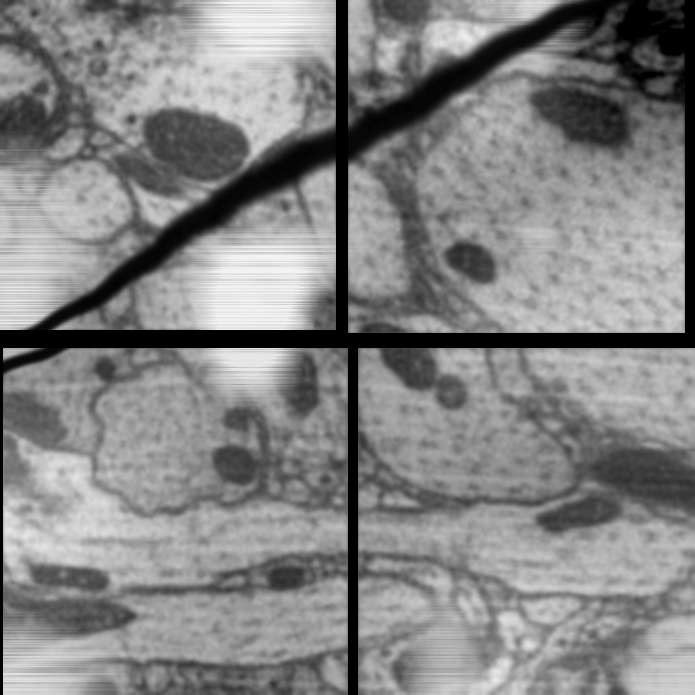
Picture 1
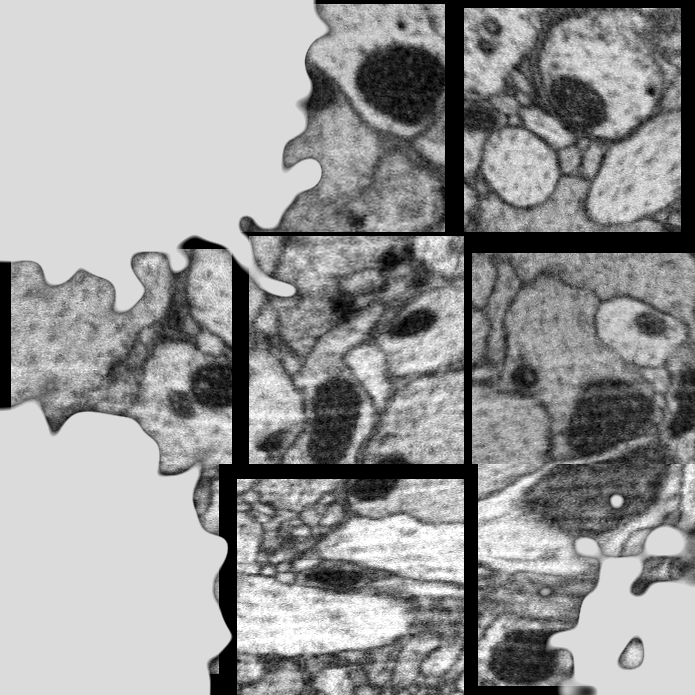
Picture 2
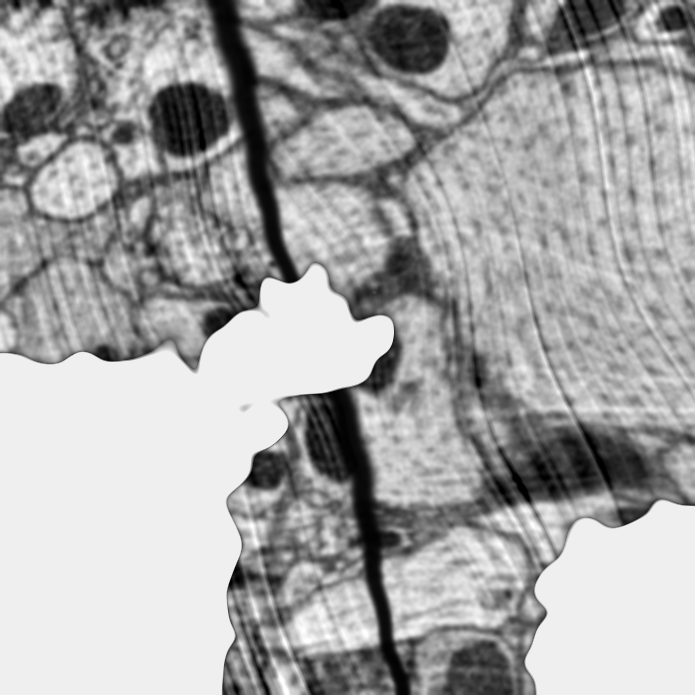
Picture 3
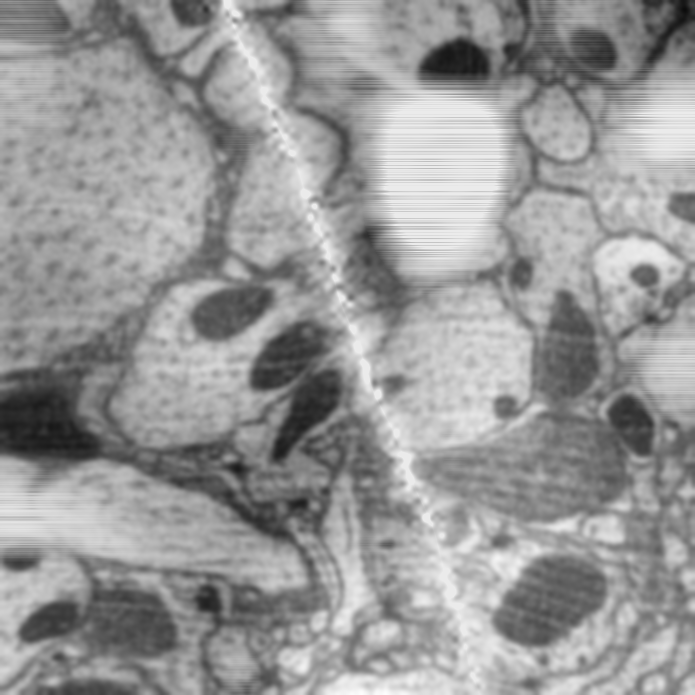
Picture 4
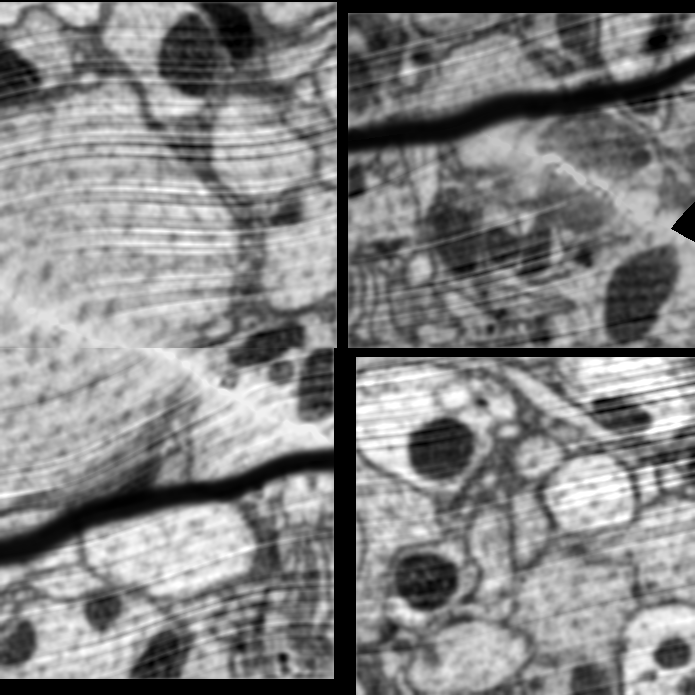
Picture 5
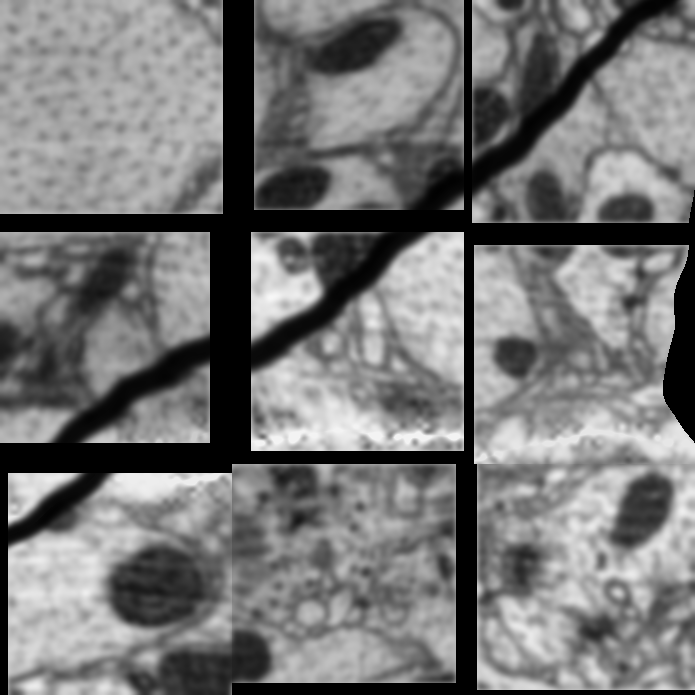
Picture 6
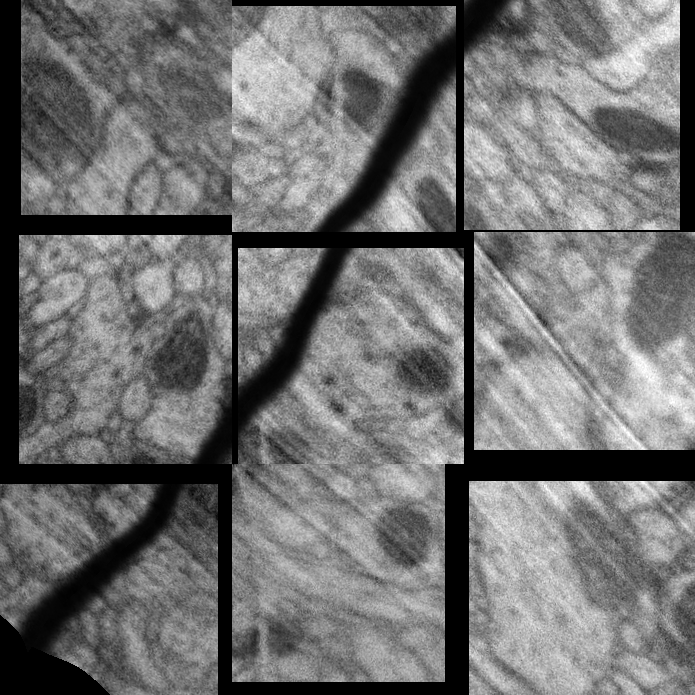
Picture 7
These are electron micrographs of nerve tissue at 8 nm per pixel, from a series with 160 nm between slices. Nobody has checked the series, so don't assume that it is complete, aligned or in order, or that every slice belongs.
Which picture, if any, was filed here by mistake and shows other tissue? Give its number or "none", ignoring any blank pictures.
7

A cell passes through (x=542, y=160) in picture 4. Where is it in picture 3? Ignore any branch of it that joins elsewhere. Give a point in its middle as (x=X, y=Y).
(x=5, y=246)

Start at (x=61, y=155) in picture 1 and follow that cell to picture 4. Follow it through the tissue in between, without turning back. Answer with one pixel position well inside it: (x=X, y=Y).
(x=592, y=96)

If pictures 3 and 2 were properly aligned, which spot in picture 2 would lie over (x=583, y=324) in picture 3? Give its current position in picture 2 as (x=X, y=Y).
(x=18, y=319)

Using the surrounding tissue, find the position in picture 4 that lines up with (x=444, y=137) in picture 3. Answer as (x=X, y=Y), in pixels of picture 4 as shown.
(x=167, y=108)

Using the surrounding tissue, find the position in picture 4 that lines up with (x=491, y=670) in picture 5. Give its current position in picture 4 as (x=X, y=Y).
(x=490, y=254)

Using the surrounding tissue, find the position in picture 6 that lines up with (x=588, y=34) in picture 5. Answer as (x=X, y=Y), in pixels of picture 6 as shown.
(x=559, y=261)

